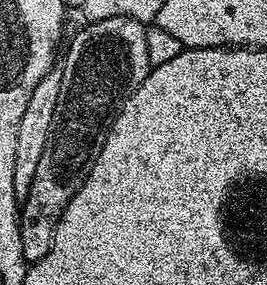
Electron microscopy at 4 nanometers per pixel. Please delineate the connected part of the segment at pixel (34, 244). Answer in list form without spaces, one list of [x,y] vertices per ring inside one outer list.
[[[114,16],[106,20],[88,22],[85,30],[80,30],[72,38],[68,46],[68,55],[62,63],[62,92],[58,92],[58,108],[52,117],[50,140],[46,144],[46,152],[42,152],[42,160],[38,160],[38,169],[34,171],[34,180],[28,189],[28,197],[23,199],[19,207],[20,240],[19,253],[24,253],[25,263],[31,264],[42,260],[46,252],[50,252],[50,244],[54,244],[54,232],[62,212],[66,212],[66,204],[74,200],[78,188],[92,171],[92,165],[102,152],[102,144],[106,144],[108,129],[114,124],[118,112],[126,104],[126,100],[146,80],[150,69],[148,62],[148,34],[145,23],[136,18]]]

